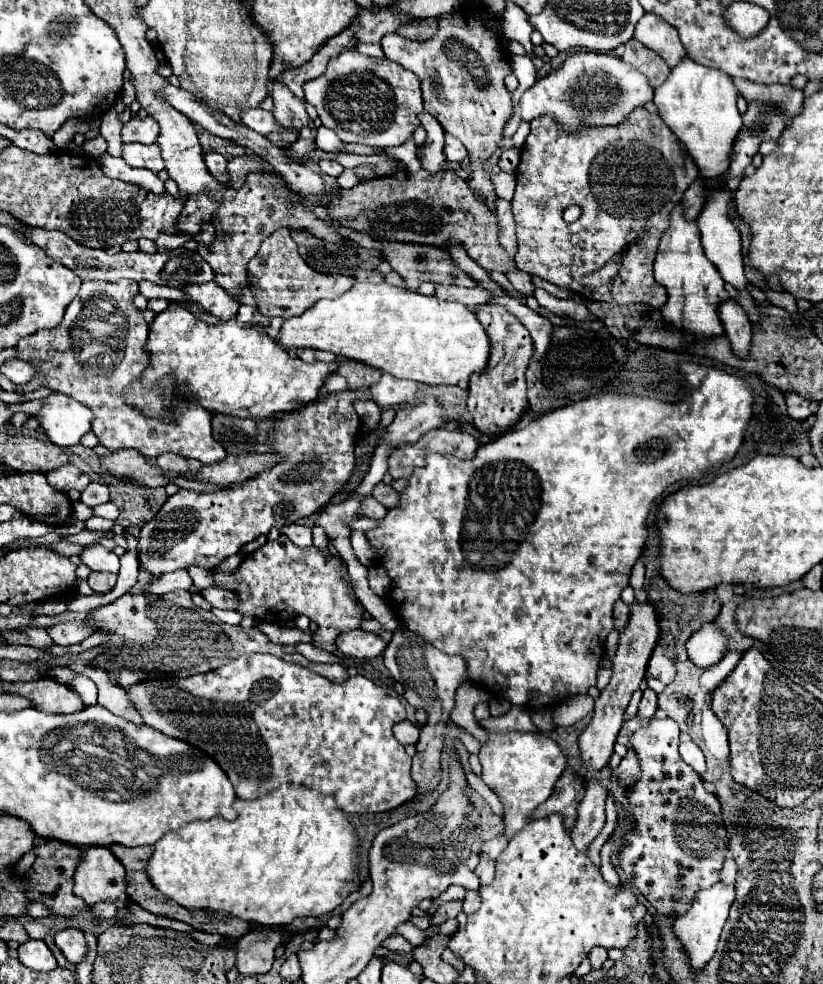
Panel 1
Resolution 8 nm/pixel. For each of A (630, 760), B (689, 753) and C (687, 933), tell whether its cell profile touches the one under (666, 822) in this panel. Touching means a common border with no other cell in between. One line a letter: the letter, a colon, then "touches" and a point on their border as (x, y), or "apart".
A: touches (639, 766)
B: touches (683, 759)
C: touches (693, 897)

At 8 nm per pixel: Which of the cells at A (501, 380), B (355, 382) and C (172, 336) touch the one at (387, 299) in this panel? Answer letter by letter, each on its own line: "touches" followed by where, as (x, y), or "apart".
A: touches (490, 348)
B: touches (361, 362)
C: touches (282, 345)

